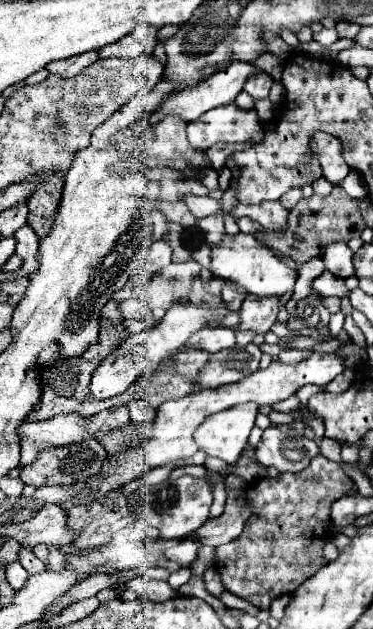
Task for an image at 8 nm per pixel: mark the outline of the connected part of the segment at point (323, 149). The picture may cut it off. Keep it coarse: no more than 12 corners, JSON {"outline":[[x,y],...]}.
{"outline":[[328,133],[312,137],[322,173],[338,185],[350,167],[340,141]]}

